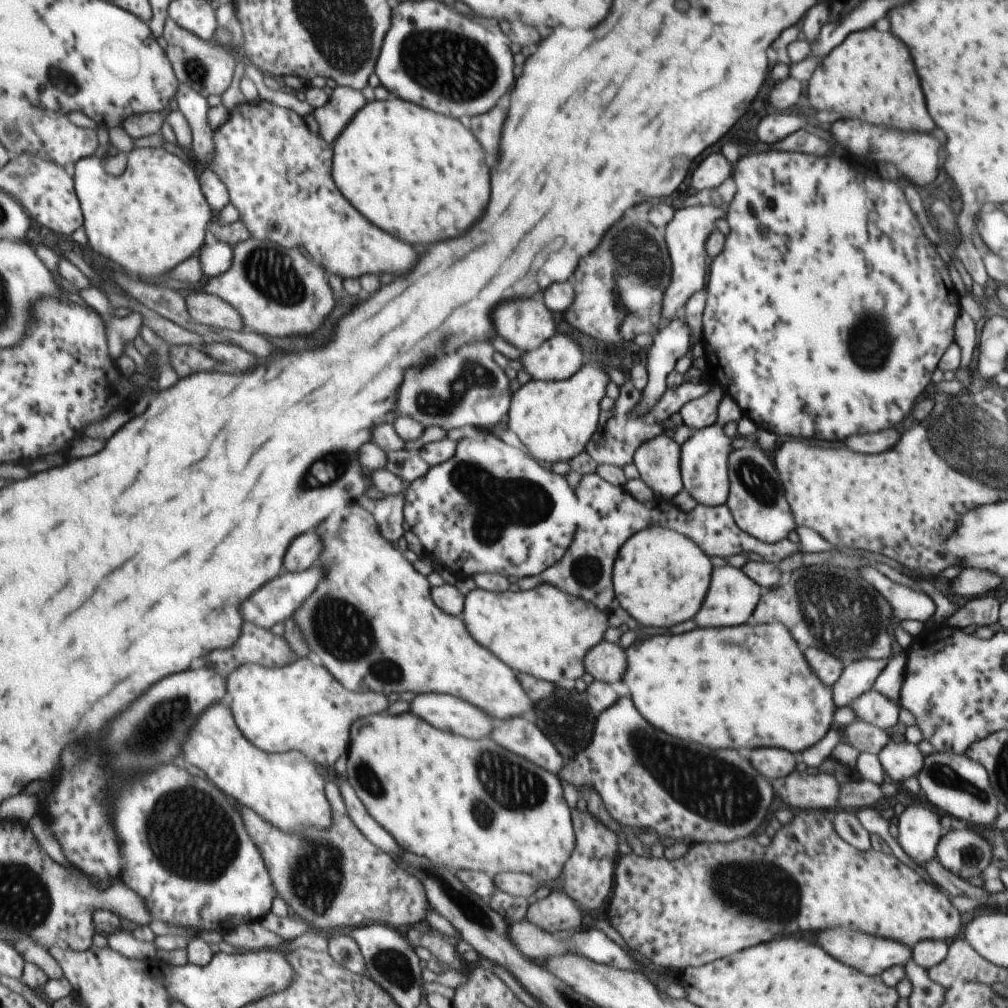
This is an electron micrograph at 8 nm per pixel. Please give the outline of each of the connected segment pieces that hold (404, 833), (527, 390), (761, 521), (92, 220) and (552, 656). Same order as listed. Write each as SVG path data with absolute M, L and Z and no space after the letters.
M381 712L369 716L355 728L351 752L345 755L344 777L363 802L367 814L391 834L400 848L407 844L409 852L429 860L441 860L456 872L461 869L481 871L490 878L502 872L525 873L544 881L553 880L561 874L563 864L574 850L572 816L569 816L559 778L507 752L489 737L465 740L441 732L409 712L397 716Z
M593 360L585 363L563 382L527 382L511 396L506 412L507 428L530 450L535 460L548 467L573 459L593 438L593 432L597 432L600 418L597 402L605 394L607 376Z
M753 442L750 446L735 449L727 457L727 474L729 474L729 498L725 505L739 530L764 543L777 543L785 539L787 532L793 530L793 520L789 506L785 502L785 488L781 488L779 476L771 458Z
M153 147L133 148L127 157L127 169L123 176L111 176L103 172L106 168L102 159L87 157L81 159L72 171L75 188L84 216L84 230L91 248L123 266L127 272L151 276L151 279L163 277L174 270L182 262L191 258L202 249L207 236L207 224L212 222L213 207L206 193L201 190L195 170L179 156Z
M547 583L517 592L471 590L464 596L459 616L483 648L491 648L511 668L551 684L561 678L581 679L586 654L607 630L607 616L603 612L597 612L585 599L565 594Z

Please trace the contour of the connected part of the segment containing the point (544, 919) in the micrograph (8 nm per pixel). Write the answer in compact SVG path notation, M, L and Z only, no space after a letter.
M551 891L541 901L533 903L526 912L525 920L551 934L569 934L580 929L581 910L563 891Z

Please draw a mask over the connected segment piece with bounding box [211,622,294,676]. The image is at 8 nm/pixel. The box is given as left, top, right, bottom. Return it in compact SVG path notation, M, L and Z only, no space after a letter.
M245 622L238 644L233 650L215 650L211 662L222 675L228 676L241 665L262 664L284 667L292 662L294 650L284 635L273 634L252 622Z

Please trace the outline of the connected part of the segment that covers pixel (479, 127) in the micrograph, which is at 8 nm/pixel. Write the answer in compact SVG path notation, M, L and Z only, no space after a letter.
M495 106L491 108L491 112L483 116L473 116L469 122L471 134L479 140L483 150L491 154L493 158L497 158L497 152L499 152L499 134L501 134L501 126L505 120L505 112L507 108Z

